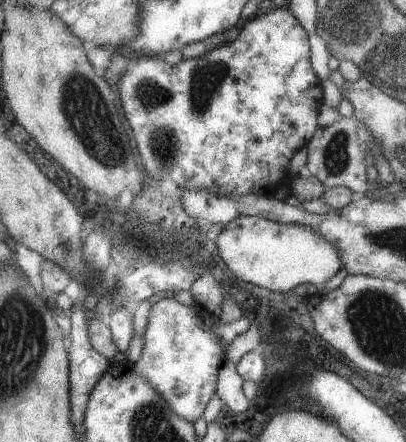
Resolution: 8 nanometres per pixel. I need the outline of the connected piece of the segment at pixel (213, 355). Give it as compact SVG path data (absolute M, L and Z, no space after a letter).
M174 297L162 298L149 311L142 357L138 361L131 362L132 369L144 381L148 381L162 395L164 401L168 401L168 405L174 409L174 413L190 423L196 423L198 419L202 418L208 403L217 396L220 369L227 361L226 351L218 344L218 336L212 331L213 325L212 319L206 321L204 317L200 317L200 313L192 305L182 304Z

